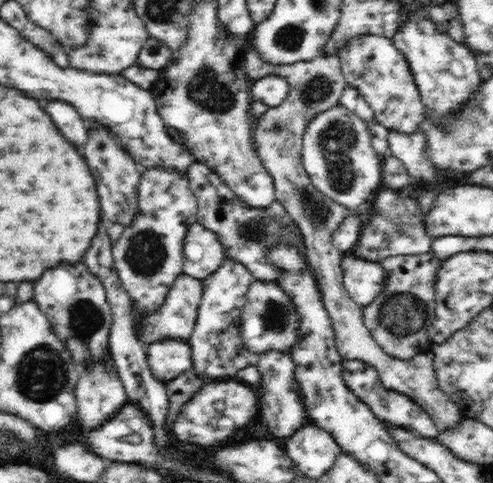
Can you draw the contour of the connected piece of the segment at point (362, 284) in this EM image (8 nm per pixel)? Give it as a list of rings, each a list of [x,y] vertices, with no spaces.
[[[345,253],[340,261],[343,269],[343,285],[350,298],[360,306],[370,304],[384,288],[385,272],[379,261],[364,260]]]

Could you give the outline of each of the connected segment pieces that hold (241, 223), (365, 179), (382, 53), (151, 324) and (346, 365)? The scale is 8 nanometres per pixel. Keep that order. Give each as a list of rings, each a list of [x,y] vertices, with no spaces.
[[[196,162],[187,170],[188,184],[199,204],[197,218],[208,230],[217,234],[223,246],[225,257],[239,261],[255,276],[255,280],[273,281],[279,279],[279,268],[275,268],[270,259],[272,247],[280,243],[296,247],[300,255],[305,256],[299,229],[287,218],[278,217],[272,209],[265,207],[248,207],[237,199],[234,191],[218,175],[214,175],[211,168]]]
[[[340,104],[316,114],[308,122],[302,136],[301,163],[312,184],[320,192],[342,207],[346,208],[348,206],[350,210],[360,207],[362,202],[372,202],[374,194],[383,182],[382,161],[371,145],[371,136],[367,124],[359,116]]]
[[[356,35],[337,53],[348,86],[355,88],[367,100],[383,127],[404,135],[418,132],[425,117],[424,105],[408,62],[391,38]]]
[[[187,274],[178,275],[174,283],[168,288],[168,294],[158,310],[152,311],[150,316],[138,318],[134,308],[131,310],[137,329],[137,337],[141,343],[151,345],[162,338],[188,341],[194,330],[198,318],[199,304],[203,295],[203,281]]]
[[[343,359],[343,379],[347,387],[357,396],[357,399],[369,406],[375,418],[384,421],[390,427],[403,427],[426,439],[435,439],[439,436],[431,414],[426,413],[422,406],[416,404],[415,401],[411,400],[411,397],[404,393],[385,388],[378,371],[372,365],[362,360]]]

